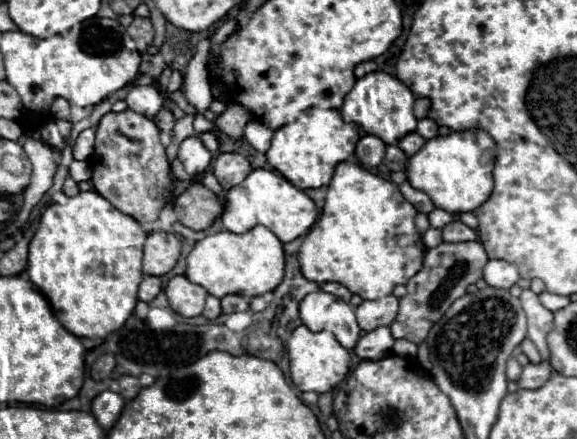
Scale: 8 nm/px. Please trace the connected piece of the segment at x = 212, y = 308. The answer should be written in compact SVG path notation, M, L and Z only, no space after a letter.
M209 296L209 298L207 298L207 304L205 304L205 310L203 310L203 316L205 316L207 320L215 320L215 318L219 318L219 314L221 314L219 298Z

